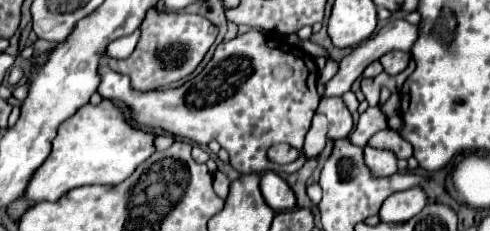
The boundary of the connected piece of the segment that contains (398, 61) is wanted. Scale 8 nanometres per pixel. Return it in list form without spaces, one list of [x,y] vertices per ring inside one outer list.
[[[392,50],[380,58],[380,64],[384,66],[386,74],[400,74],[408,66],[408,62],[410,62],[410,54],[400,50]]]

